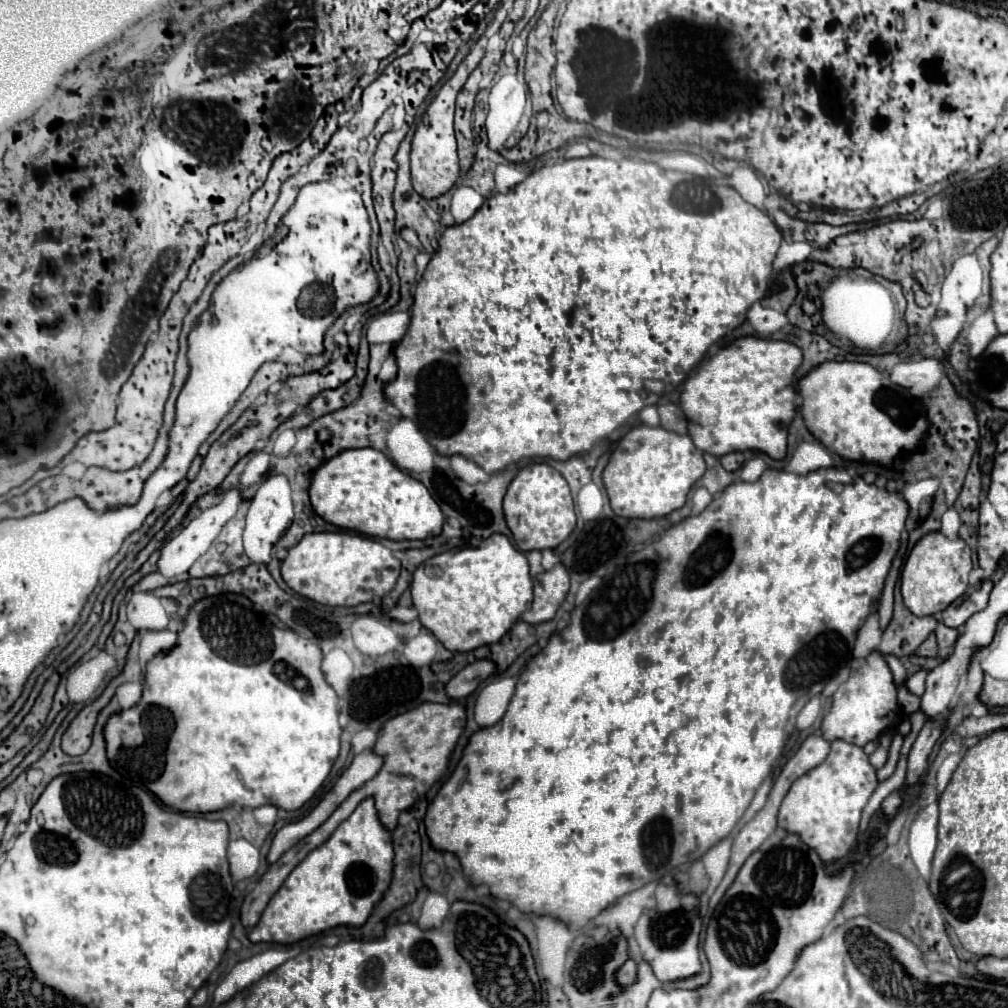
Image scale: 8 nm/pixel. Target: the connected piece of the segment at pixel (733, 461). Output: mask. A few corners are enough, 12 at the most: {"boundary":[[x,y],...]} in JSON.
{"boundary":[[741,452],[721,458],[723,468],[729,472],[739,470],[745,462]]}

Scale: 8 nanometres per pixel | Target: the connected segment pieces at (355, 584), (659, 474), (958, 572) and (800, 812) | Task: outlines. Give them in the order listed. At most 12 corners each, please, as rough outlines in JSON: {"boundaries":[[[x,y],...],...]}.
{"boundaries":[[[313,532],[289,548],[291,590],[327,606],[383,598],[399,558],[373,538]],[[627,432],[603,470],[623,518],[661,518],[705,474],[687,434]],[[925,534],[901,572],[915,616],[943,612],[969,586],[971,548]],[[835,740],[793,782],[779,826],[833,864],[877,784],[863,748]]]}

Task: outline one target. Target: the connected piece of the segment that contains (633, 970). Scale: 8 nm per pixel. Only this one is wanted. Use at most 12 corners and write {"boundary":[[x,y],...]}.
{"boundary":[[631,956],[615,980],[619,986],[631,986],[637,978],[637,960]]}

